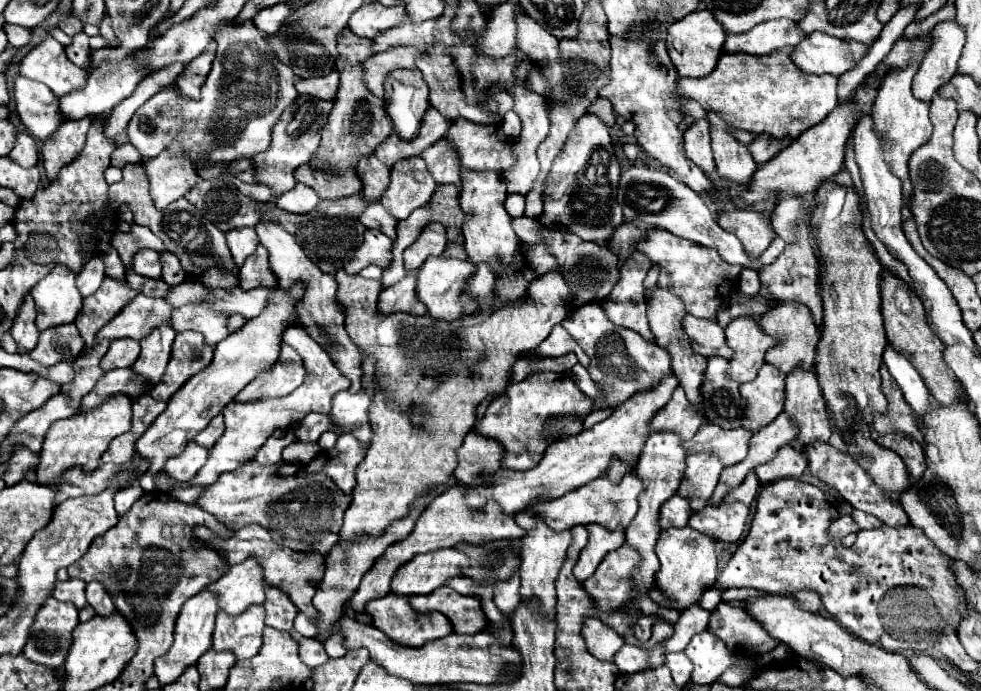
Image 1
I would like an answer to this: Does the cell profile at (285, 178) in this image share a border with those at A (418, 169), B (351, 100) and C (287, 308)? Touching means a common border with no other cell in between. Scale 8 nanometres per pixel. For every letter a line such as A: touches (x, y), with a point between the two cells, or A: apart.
A: apart
B: touches (323, 126)
C: apart

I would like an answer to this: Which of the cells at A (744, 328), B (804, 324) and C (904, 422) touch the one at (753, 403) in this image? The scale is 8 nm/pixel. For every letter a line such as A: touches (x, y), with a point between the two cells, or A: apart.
A: touches (754, 377)
B: touches (776, 367)
C: apart

